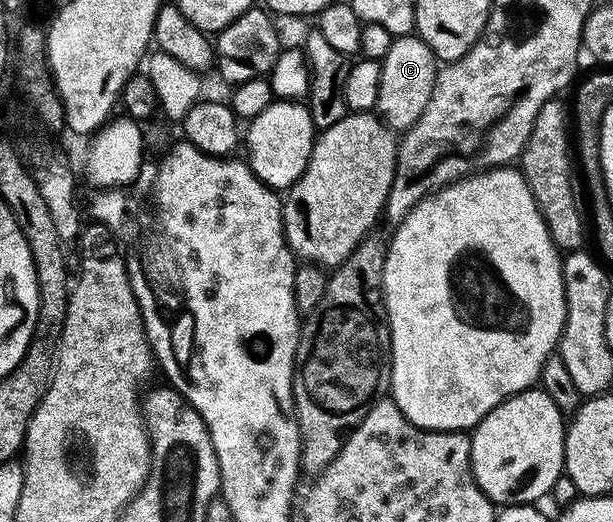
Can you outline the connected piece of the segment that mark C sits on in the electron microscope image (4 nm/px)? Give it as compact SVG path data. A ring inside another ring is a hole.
M418 35L396 36L391 41L388 52L381 59L381 86L377 94L375 108L384 124L392 130L406 130L421 118L421 113L425 110L429 102L429 94L433 94L435 85L435 73L437 71L437 61L433 50Z

